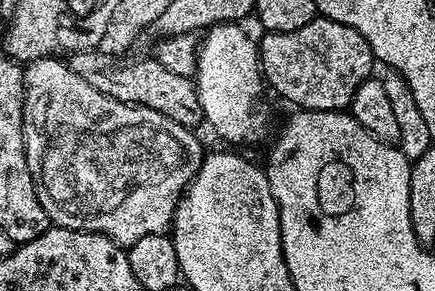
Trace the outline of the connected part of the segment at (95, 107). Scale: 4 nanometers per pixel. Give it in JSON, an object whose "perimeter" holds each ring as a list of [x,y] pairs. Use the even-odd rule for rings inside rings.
{"perimeter":[[[63,59],[33,60],[27,65],[25,73],[27,103],[29,105],[44,104],[44,136],[48,139],[48,149],[40,160],[40,168],[38,164],[38,191],[49,221],[58,228],[97,232],[125,250],[131,248],[134,242],[138,242],[138,238],[146,238],[150,234],[167,233],[172,227],[172,220],[176,217],[176,208],[180,204],[180,199],[185,196],[192,185],[192,180],[199,174],[200,167],[204,164],[206,148],[200,145],[199,138],[192,133],[195,131],[189,125],[174,122],[166,118],[166,114],[158,114],[158,110],[143,108],[140,104],[118,102],[102,94],[81,73],[73,70],[69,65],[68,69],[60,60]]]}

